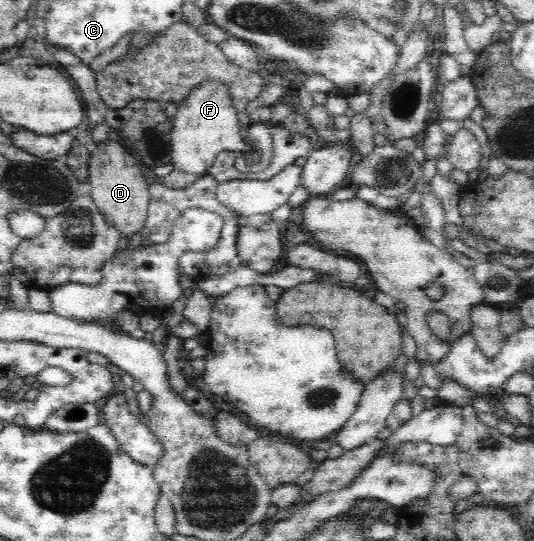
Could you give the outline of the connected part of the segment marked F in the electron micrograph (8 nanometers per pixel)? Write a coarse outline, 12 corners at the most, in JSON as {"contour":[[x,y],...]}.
{"contour":[[224,83],[178,107],[173,170],[209,176],[218,154],[244,150]]}

